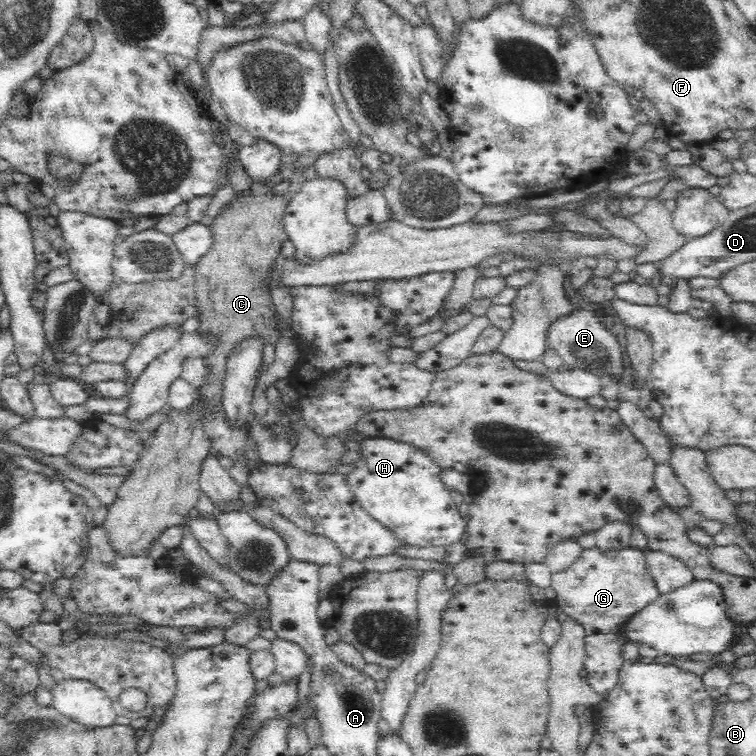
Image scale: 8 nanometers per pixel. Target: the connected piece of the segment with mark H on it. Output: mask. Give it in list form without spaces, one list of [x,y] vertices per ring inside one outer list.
[[[364,438],[360,440],[360,460],[350,474],[344,474],[350,494],[366,509],[368,515],[386,527],[400,544],[411,547],[449,547],[460,541],[466,521],[458,512],[459,507],[450,497],[450,491],[438,479],[441,468],[422,451],[391,438]]]

